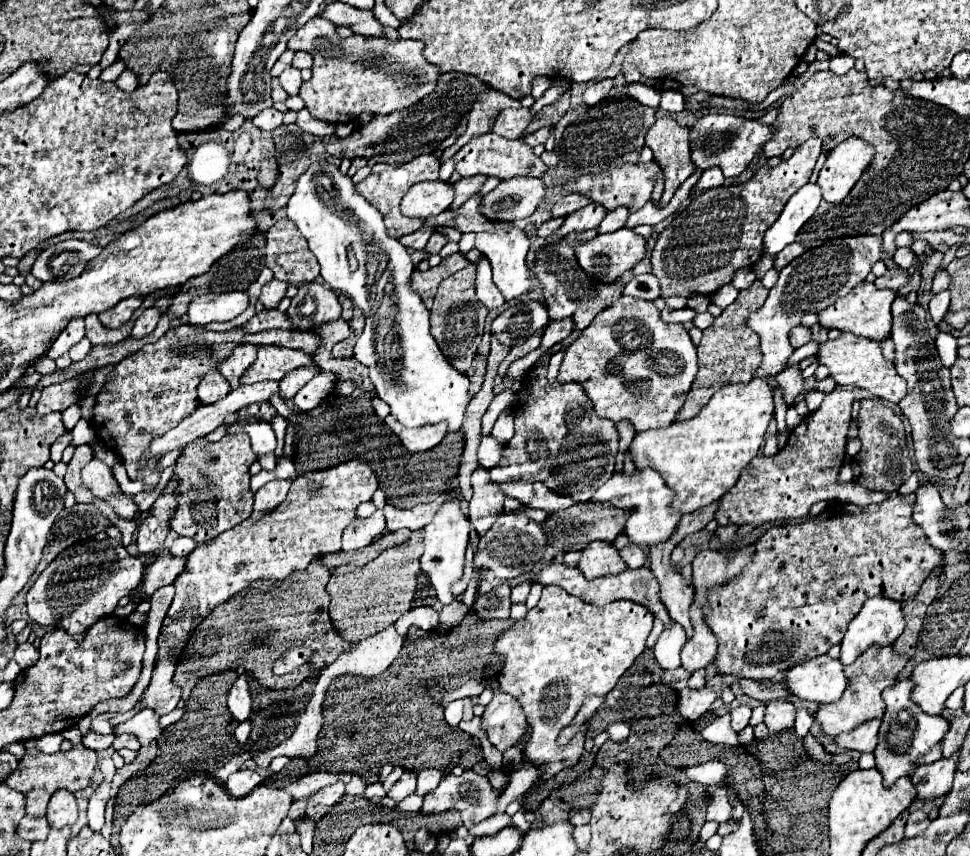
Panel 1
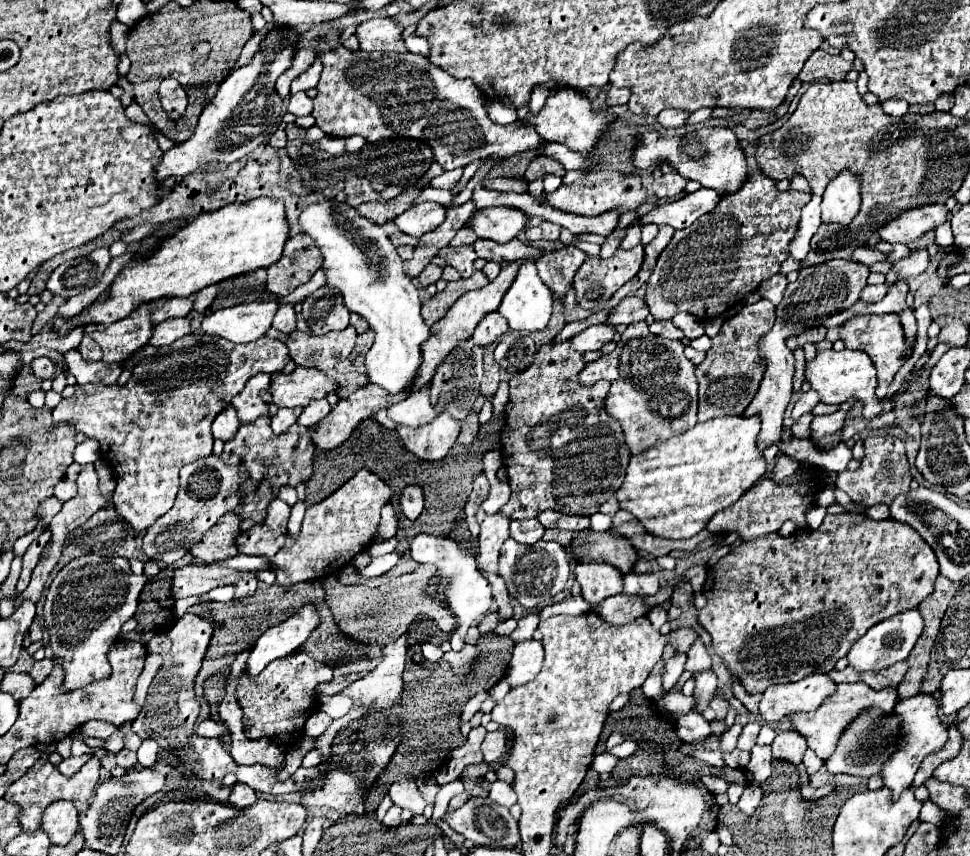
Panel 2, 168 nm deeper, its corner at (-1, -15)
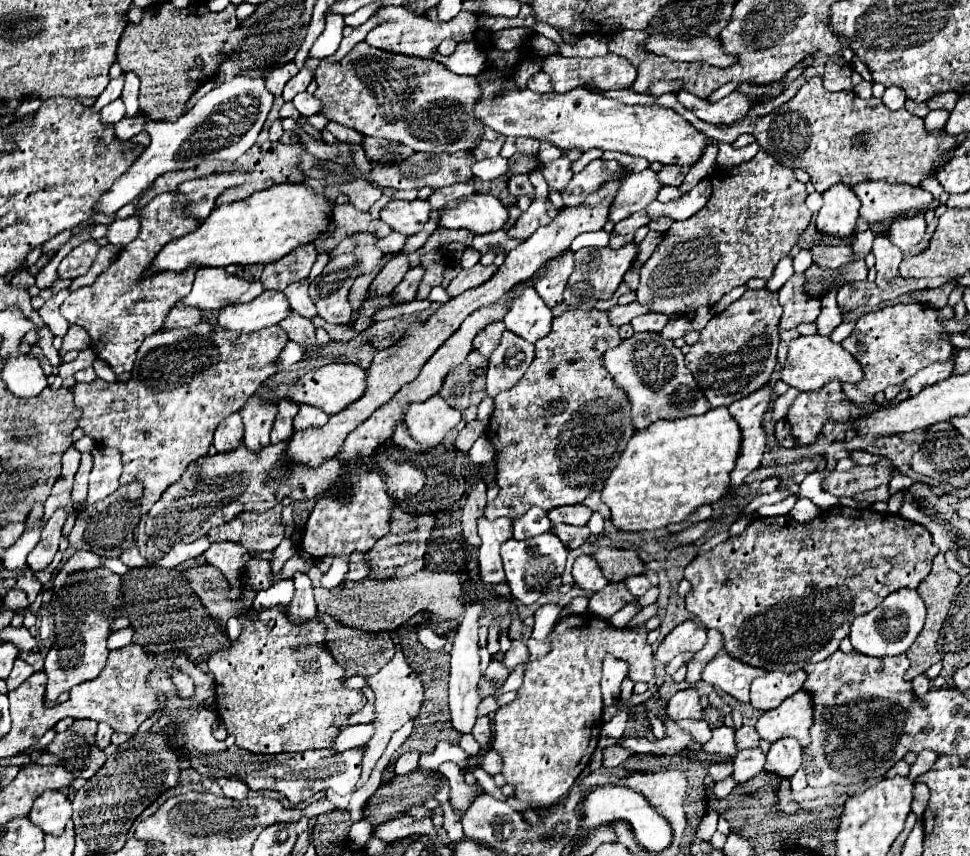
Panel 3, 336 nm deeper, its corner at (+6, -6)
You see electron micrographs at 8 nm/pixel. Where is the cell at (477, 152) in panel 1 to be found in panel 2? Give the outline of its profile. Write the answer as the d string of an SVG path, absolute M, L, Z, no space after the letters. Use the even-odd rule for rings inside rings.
M620 171L586 173L578 181L574 181L572 185L560 185L558 191L540 195L544 205L550 205L560 211L574 213L574 215L588 215L588 217L596 217L596 215L600 215L604 211L612 211L612 209L618 209L620 213L626 213L630 209L638 209L644 203L644 197L646 197L646 191L642 187L640 175L620 173Z

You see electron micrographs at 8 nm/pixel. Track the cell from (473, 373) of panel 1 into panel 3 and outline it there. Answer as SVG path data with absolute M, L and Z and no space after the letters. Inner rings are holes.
M473 420L473 422L467 422L465 428L459 432L457 440L455 440L455 446L461 450L461 452L469 452L473 442L483 436L487 432L487 422L483 420Z

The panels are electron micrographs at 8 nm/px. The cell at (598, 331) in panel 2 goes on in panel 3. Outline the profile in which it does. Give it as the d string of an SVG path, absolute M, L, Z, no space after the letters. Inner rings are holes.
M631 302L627 306L613 306L607 310L607 316L609 316L609 324L613 326L621 326L621 324L627 324L631 322L635 316L641 316L649 310L645 310L645 306L641 306L639 302Z

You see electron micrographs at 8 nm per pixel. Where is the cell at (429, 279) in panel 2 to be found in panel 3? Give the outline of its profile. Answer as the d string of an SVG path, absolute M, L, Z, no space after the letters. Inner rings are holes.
M421 264L409 268L409 272L405 274L405 278L401 280L401 284L393 292L393 294L397 294L397 302L409 302L409 300L413 300L421 278L423 278L423 266Z

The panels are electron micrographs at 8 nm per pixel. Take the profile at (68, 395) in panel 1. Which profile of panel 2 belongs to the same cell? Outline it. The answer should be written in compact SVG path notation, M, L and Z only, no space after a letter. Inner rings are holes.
M190 333L168 347L158 347L152 357L138 361L130 381L124 387L82 385L72 397L58 403L52 417L54 421L70 421L76 431L82 431L100 443L102 457L116 471L118 485L112 503L136 531L144 531L174 505L180 467L212 455L212 419L228 407L232 397L244 389L244 383L252 375L280 371L288 361L288 347L278 339L260 337L252 343L240 345L224 337Z

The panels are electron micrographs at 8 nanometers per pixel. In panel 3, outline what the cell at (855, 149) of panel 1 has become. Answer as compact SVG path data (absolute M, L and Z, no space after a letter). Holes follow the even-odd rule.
M833 184L823 192L825 204L817 214L817 228L825 234L847 236L855 230L859 198L847 184Z

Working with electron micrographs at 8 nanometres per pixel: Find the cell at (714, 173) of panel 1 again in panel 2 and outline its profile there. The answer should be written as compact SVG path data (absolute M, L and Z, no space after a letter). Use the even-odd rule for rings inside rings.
M698 189L696 193L688 193L686 197L654 207L648 215L644 215L640 221L642 225L656 223L656 225L670 225L674 229L690 227L700 215L712 211L720 201L720 195L712 189Z

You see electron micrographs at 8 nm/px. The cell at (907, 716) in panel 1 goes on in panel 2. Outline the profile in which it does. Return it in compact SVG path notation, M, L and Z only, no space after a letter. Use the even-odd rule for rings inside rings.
M918 693L916 697L898 701L894 713L902 719L902 743L900 743L900 751L888 763L884 763L882 777L884 777L884 785L892 791L892 797L898 799L900 793L912 785L912 779L922 759L944 747L948 739L948 729L942 725L938 717L938 701L928 693Z

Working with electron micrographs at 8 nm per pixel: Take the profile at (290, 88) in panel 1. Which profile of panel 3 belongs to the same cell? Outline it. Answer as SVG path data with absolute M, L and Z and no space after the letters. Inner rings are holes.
M299 92L299 94L293 98L293 106L295 106L303 116L311 116L311 114L317 114L317 112L319 112L321 102L317 102L317 98L313 98L313 94L309 94L309 92Z

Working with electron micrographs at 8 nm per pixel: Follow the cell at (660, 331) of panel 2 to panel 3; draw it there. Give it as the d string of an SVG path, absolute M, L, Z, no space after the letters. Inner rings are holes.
M647 312L647 314L641 314L641 316L633 318L631 326L633 326L635 332L661 332L667 322L669 322L669 316Z

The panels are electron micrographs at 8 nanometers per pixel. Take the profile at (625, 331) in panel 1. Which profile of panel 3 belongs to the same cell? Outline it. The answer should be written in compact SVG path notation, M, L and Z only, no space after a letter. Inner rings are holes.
M635 332L631 338L625 338L621 346L609 348L601 356L601 362L611 374L613 384L621 388L631 402L631 420L635 432L645 430L659 418L675 420L705 414L709 410L705 396L701 394L697 382L693 380L693 374L685 366L683 352L661 334Z

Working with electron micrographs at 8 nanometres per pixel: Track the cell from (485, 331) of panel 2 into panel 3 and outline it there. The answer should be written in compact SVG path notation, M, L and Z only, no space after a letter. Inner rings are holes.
M493 320L493 322L489 322L489 324L477 334L477 338L473 340L473 348L479 350L481 354L489 356L491 350L495 350L495 346L497 346L503 330L505 330L503 320Z

